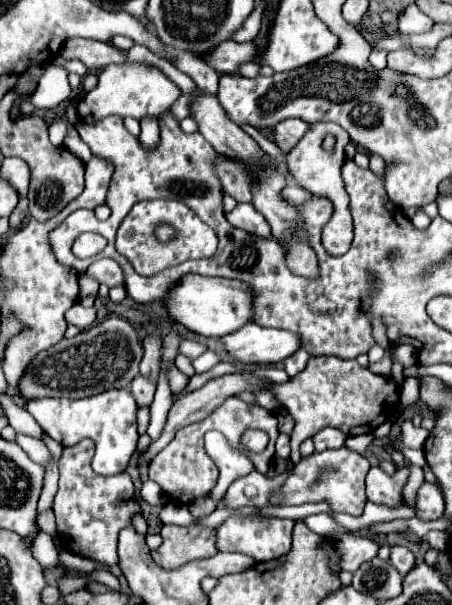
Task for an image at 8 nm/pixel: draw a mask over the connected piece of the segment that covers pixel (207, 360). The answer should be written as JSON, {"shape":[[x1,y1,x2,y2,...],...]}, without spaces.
{"shape":[[206,351,192,361,196,373,207,372,220,362,220,357,213,351]]}

